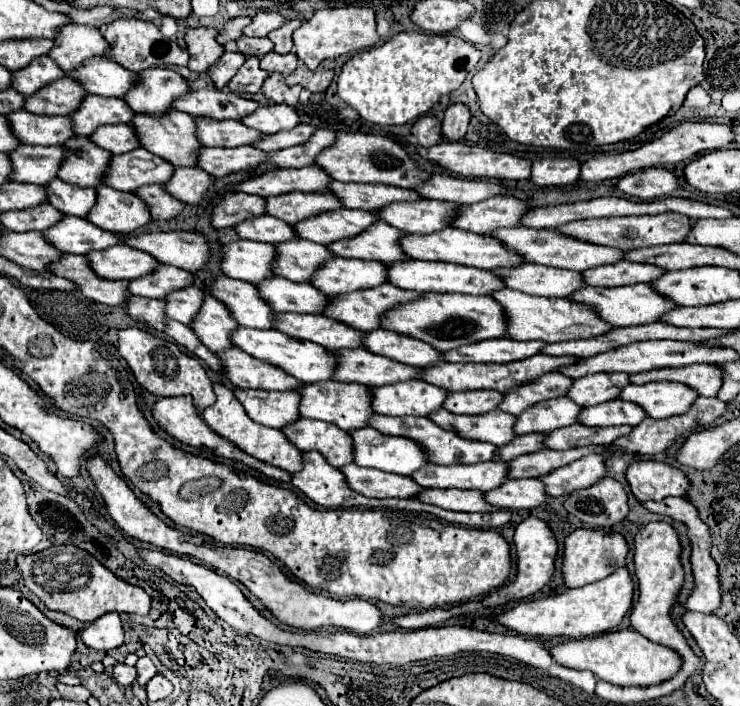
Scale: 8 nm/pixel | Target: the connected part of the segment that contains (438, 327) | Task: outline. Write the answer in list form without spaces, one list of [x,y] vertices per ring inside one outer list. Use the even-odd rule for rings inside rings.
[[[426,293],[418,303],[406,303],[406,307],[398,307],[398,311],[390,311],[386,315],[386,329],[398,331],[402,335],[410,335],[432,343],[440,351],[458,349],[462,345],[478,343],[484,339],[500,339],[508,337],[508,317],[502,305],[486,295],[450,295],[450,293]]]

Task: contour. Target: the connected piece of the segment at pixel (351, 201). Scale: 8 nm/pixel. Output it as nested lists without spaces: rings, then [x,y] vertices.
[[[334,181],[334,195],[346,203],[348,209],[362,209],[362,211],[378,211],[390,203],[404,203],[404,201],[420,201],[422,197],[416,191],[402,191],[398,187],[376,185],[366,187],[362,183],[336,183]]]

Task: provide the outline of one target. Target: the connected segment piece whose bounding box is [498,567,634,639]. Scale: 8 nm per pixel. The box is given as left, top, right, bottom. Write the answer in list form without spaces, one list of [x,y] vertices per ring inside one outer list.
[[[626,567],[614,571],[602,581],[592,585],[584,585],[578,589],[568,589],[560,595],[550,595],[540,601],[522,601],[514,609],[500,613],[498,621],[514,629],[526,637],[568,637],[568,639],[584,639],[608,633],[610,629],[618,627],[620,621],[632,607],[634,597],[634,583]]]

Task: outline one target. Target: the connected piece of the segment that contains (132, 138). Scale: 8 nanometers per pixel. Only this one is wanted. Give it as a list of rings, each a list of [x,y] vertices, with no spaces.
[[[110,125],[110,127],[102,127],[98,131],[94,131],[94,135],[90,137],[98,147],[114,153],[114,155],[122,155],[128,151],[134,151],[140,147],[136,129],[132,125]]]

